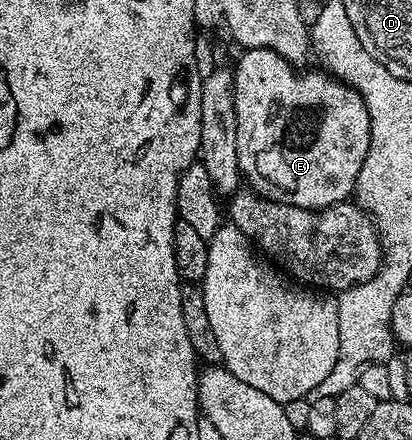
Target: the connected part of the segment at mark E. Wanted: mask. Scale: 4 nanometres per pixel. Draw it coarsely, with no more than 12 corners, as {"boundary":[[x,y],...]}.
{"boundary":[[268,48],[232,69],[236,152],[268,202],[355,193],[360,92]]}

